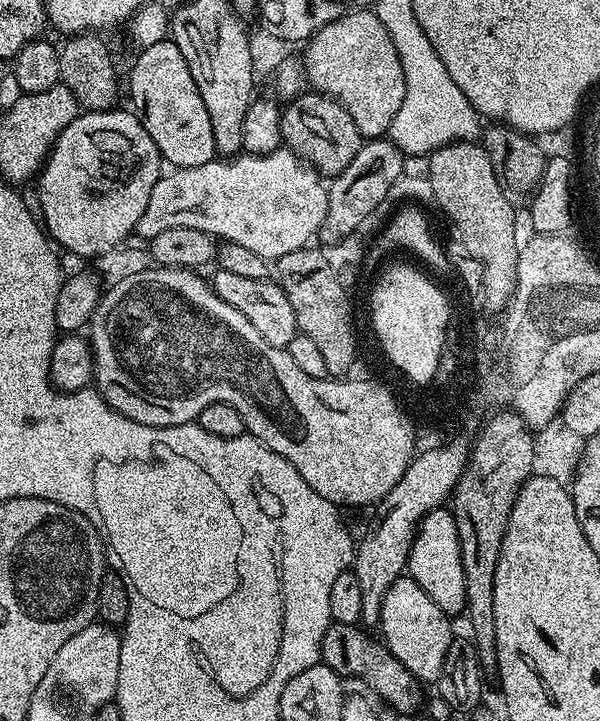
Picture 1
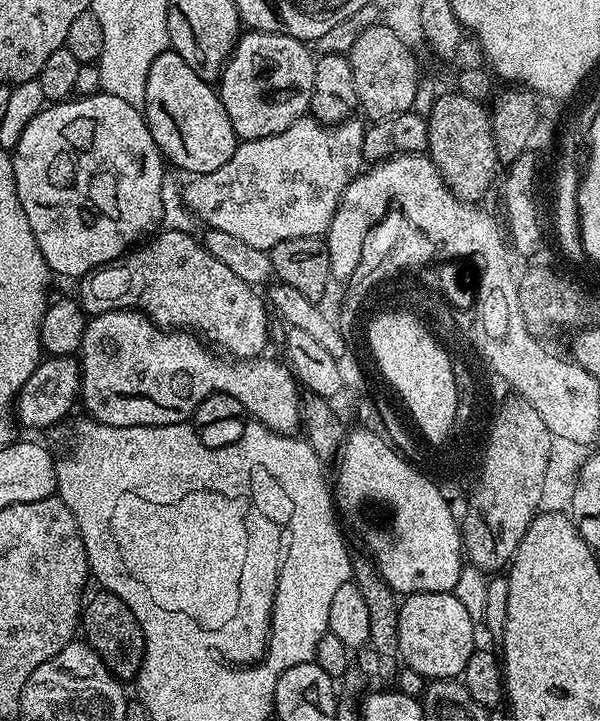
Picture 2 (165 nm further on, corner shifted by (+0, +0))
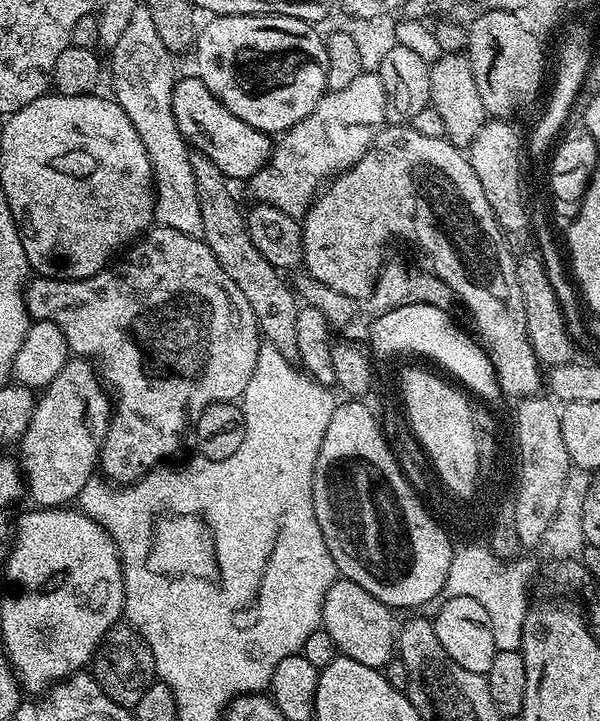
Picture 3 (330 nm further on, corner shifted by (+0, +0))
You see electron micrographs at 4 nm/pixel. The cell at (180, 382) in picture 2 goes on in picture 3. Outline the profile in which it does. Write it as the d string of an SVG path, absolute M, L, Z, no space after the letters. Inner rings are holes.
M69 358L66 366L62 366L58 373L58 378L54 378L54 382L50 382L39 393L30 424L26 426L18 441L18 463L24 474L27 495L32 495L33 505L41 508L59 508L71 505L79 497L88 481L93 479L94 469L100 458L100 447L104 445L113 411L113 401L105 385L98 379L95 367L83 358Z

